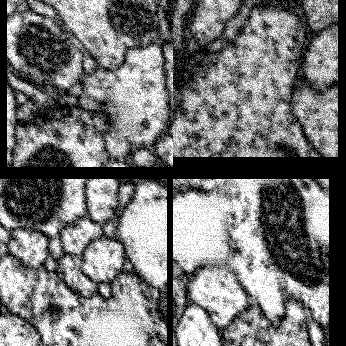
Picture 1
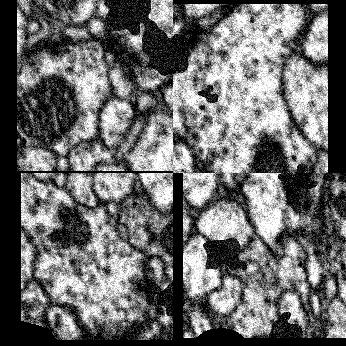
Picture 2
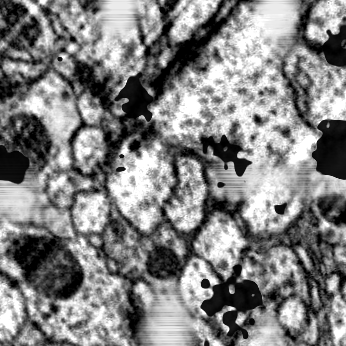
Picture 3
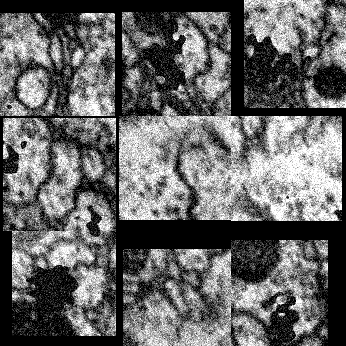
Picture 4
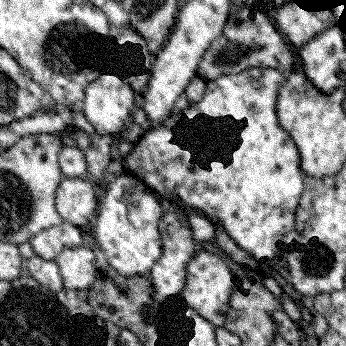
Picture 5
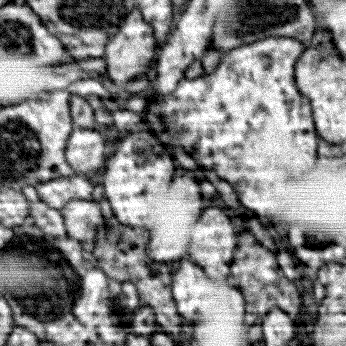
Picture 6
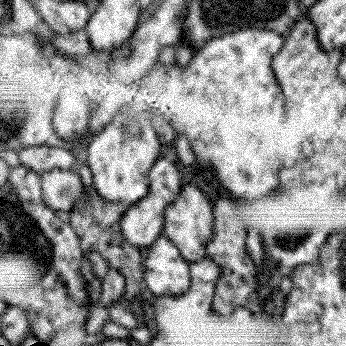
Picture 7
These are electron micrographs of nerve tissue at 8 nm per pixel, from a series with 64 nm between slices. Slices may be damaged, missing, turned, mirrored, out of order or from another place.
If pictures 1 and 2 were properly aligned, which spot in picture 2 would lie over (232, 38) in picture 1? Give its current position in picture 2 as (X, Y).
(228, 12)

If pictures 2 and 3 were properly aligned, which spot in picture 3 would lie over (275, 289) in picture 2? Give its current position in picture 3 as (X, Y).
(277, 303)

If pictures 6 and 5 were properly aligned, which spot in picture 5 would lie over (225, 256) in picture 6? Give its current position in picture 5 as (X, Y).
(223, 292)

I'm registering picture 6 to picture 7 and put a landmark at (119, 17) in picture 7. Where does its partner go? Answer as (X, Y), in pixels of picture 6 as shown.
(141, 41)

